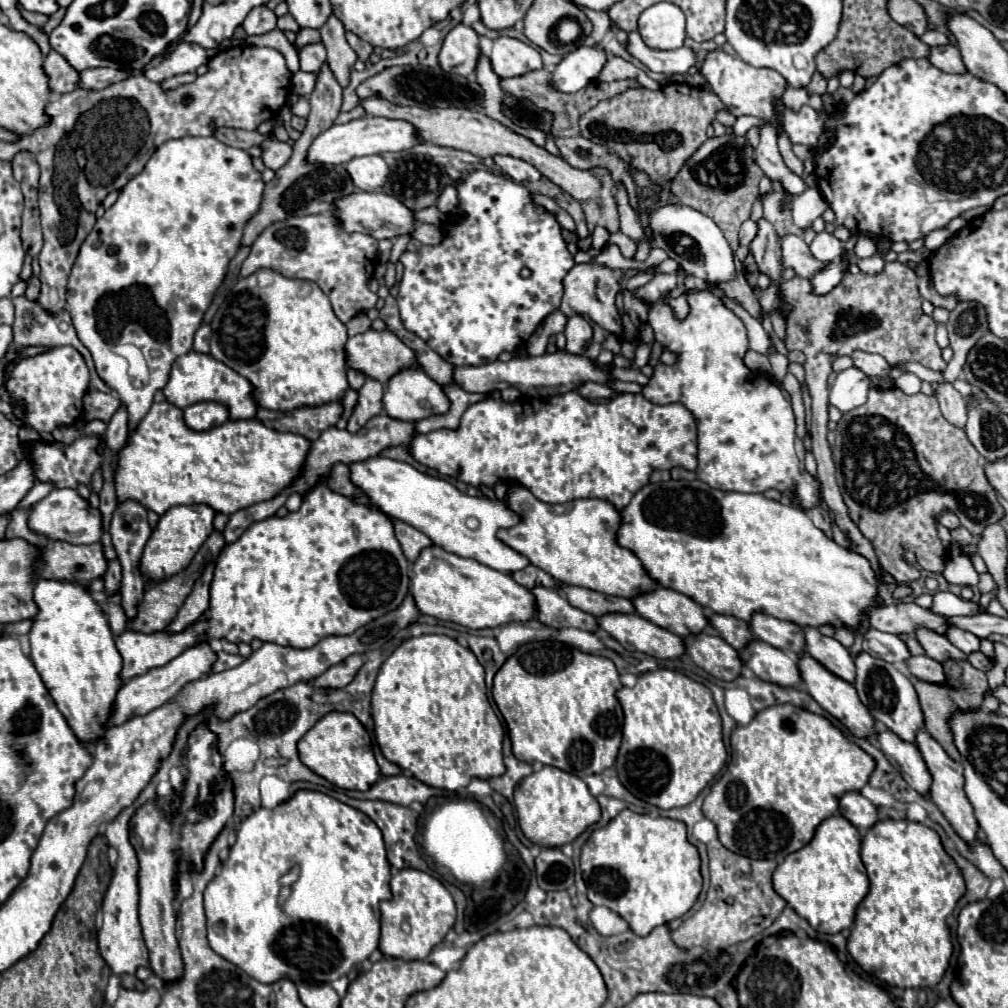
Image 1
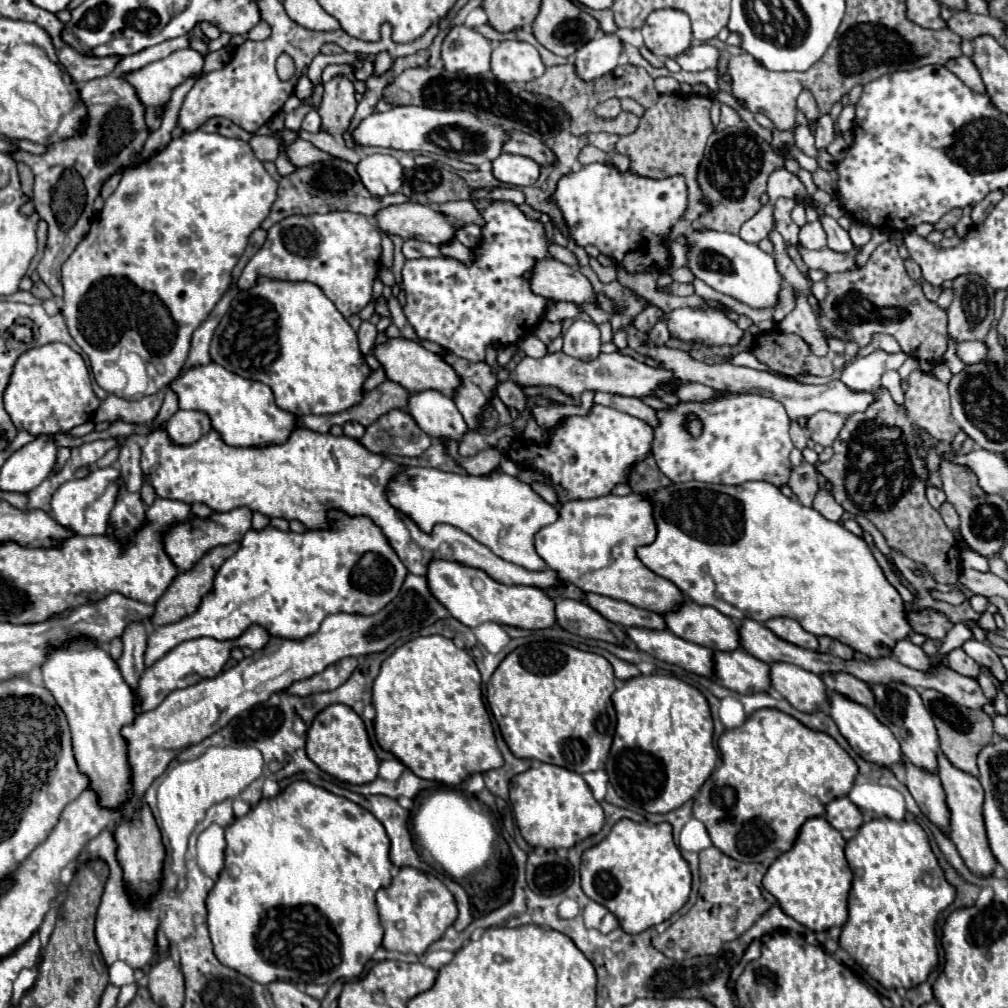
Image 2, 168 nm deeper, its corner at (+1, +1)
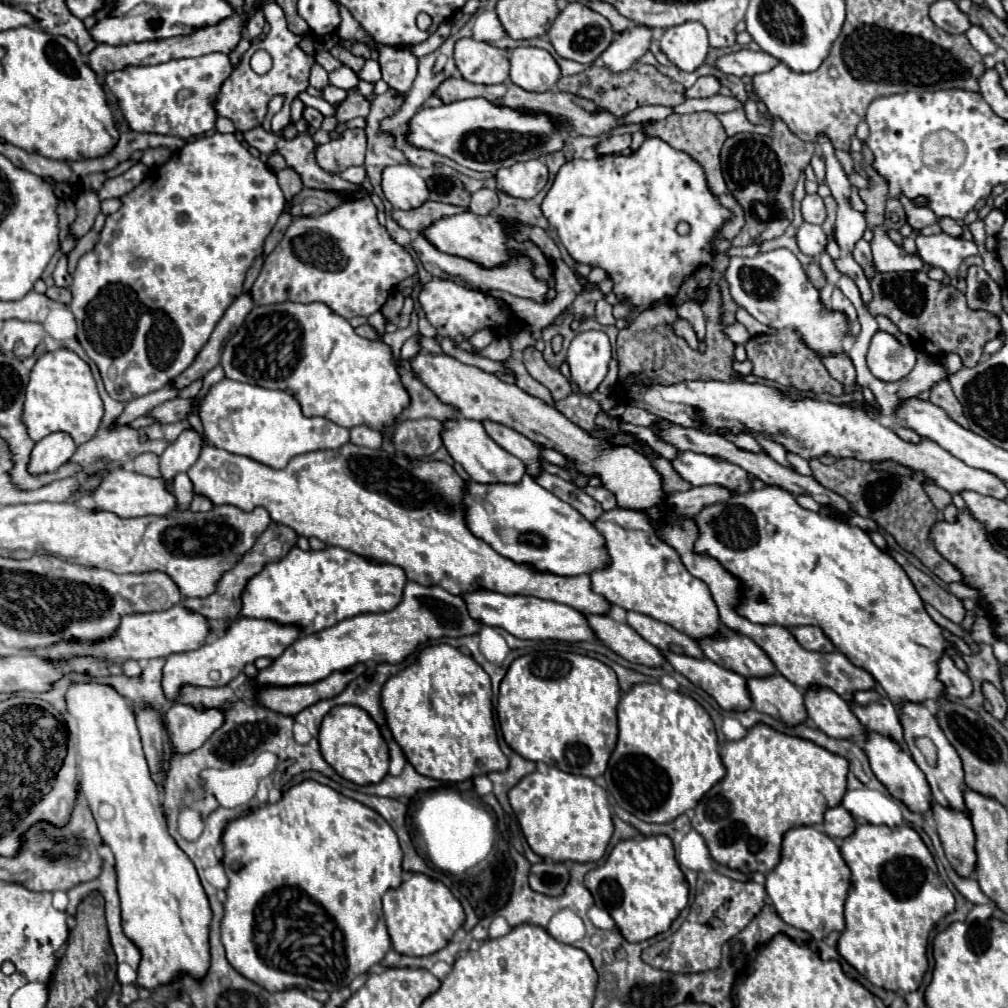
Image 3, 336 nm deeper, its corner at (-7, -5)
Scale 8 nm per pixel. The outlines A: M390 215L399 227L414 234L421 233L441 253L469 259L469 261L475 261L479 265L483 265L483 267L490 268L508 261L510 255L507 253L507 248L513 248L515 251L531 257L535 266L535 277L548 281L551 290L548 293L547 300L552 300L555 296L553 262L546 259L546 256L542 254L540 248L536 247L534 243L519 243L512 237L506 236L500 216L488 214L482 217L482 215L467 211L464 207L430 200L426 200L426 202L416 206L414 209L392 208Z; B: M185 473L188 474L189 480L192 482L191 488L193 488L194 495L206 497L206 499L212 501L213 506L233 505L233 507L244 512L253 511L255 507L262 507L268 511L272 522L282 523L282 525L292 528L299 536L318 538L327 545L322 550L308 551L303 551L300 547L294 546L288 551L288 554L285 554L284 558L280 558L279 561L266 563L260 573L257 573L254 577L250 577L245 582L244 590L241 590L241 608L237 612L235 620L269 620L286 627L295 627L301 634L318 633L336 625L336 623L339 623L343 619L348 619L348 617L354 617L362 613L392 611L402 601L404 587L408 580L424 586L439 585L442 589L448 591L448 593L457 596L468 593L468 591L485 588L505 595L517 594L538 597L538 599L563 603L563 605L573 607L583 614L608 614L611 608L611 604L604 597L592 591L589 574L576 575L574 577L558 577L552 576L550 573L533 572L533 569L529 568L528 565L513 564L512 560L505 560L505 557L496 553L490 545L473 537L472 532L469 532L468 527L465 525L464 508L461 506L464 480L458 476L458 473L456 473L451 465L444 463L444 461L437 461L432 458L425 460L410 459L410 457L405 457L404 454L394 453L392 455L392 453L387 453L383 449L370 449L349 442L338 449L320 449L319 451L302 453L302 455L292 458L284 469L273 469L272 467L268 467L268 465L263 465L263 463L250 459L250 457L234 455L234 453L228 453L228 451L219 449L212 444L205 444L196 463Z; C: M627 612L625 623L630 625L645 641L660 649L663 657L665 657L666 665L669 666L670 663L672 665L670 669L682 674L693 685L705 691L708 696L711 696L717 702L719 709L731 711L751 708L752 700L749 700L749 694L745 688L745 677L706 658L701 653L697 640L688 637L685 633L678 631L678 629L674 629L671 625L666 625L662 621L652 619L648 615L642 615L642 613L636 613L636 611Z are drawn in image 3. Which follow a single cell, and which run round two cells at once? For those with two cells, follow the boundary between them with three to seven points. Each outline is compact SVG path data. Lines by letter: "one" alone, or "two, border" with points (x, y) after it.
A: two, border (466, 211), (442, 216), (419, 232)
B: two, border (327, 546), (341, 546), (376, 562), (397, 564), (409, 579)
C: two, border (661, 651), (672, 650), (690, 656), (705, 656)

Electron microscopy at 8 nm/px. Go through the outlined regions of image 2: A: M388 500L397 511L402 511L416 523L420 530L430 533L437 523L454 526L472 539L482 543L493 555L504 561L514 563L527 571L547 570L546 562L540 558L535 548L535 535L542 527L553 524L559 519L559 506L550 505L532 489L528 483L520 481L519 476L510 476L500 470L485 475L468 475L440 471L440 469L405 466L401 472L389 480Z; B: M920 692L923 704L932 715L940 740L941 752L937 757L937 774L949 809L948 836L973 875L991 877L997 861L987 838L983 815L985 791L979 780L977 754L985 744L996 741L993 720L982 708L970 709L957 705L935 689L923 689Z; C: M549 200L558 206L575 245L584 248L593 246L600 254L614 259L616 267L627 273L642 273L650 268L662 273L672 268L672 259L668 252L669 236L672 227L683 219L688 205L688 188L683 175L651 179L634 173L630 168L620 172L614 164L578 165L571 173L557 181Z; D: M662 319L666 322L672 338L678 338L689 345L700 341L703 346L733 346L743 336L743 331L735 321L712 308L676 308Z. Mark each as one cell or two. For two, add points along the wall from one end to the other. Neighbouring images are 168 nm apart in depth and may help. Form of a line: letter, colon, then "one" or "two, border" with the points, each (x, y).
A: one
B: two, border (940, 752), (956, 767), (978, 778)
C: one
D: one

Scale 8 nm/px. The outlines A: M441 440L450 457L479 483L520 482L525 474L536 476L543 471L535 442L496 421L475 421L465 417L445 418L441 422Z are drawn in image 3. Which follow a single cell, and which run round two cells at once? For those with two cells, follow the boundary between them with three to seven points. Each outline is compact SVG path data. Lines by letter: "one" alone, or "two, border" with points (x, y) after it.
A: two, border (481, 422), (484, 431), (493, 440), (521, 460), (527, 473)

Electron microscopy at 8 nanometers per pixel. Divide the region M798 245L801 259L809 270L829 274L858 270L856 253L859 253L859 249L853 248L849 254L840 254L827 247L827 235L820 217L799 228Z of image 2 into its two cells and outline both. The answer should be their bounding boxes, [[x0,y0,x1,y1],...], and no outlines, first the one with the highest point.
[[798,218,827,250],[799,246,858,273]]

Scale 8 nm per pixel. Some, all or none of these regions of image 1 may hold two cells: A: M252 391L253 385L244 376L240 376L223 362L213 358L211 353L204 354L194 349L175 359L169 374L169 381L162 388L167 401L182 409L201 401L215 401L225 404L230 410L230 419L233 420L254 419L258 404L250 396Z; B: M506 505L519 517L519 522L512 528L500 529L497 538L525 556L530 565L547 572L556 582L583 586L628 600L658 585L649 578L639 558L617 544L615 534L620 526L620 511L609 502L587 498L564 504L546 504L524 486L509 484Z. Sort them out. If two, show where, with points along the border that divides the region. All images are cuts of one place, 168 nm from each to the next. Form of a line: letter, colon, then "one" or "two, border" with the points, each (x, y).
A: one
B: one

